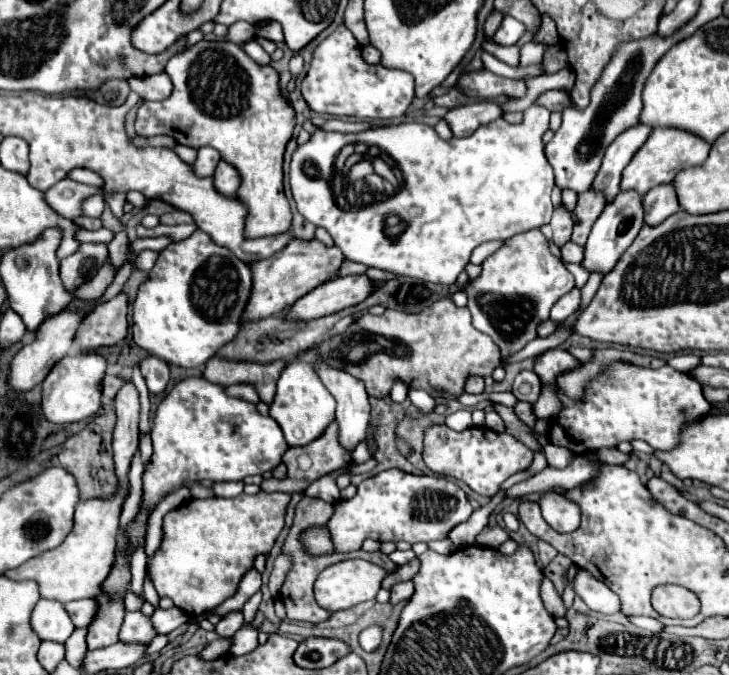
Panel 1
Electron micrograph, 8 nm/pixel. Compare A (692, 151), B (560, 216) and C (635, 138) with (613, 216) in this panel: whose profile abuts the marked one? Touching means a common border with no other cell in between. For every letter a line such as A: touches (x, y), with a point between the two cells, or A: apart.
A: touches (632, 191)
B: apart
C: touches (615, 197)

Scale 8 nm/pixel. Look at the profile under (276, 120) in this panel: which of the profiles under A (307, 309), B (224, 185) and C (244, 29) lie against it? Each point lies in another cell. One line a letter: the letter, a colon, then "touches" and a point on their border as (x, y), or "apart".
A: apart
B: touches (236, 171)
C: touches (231, 41)

